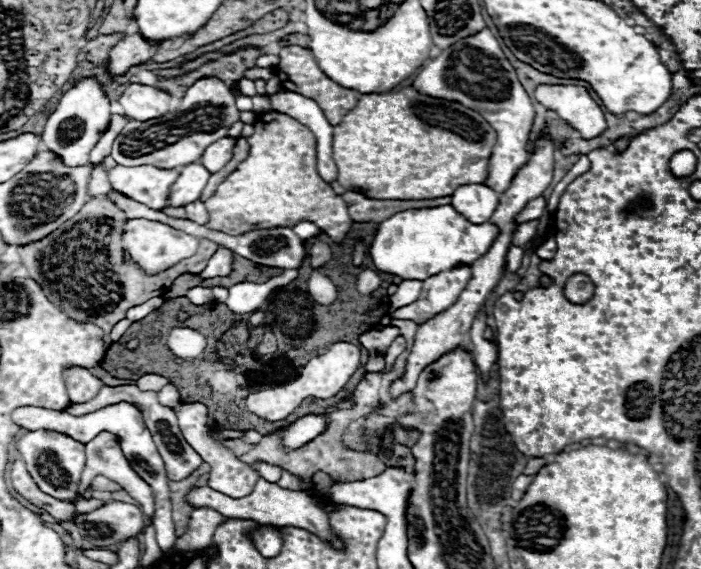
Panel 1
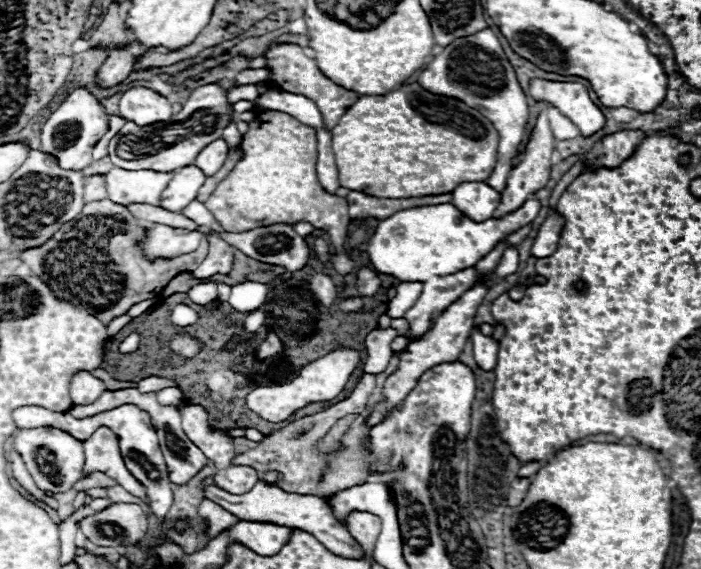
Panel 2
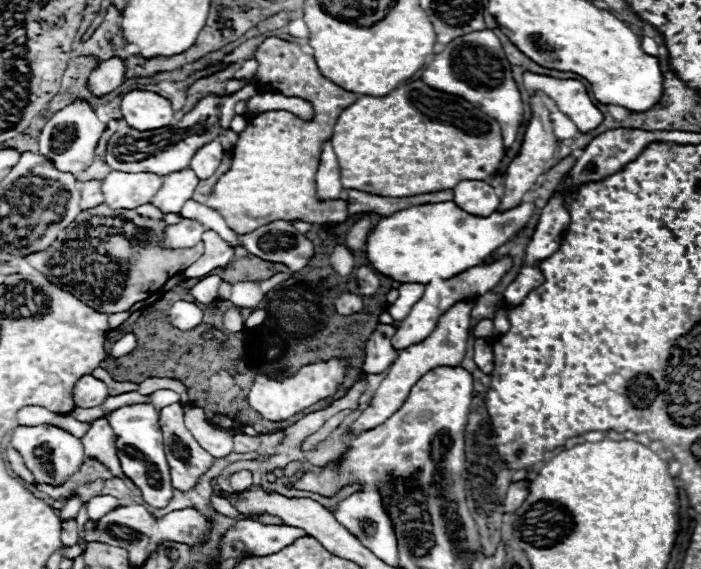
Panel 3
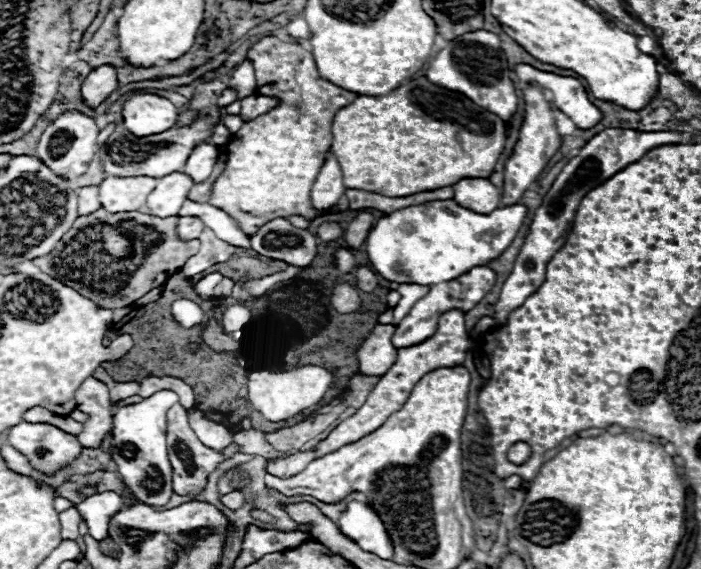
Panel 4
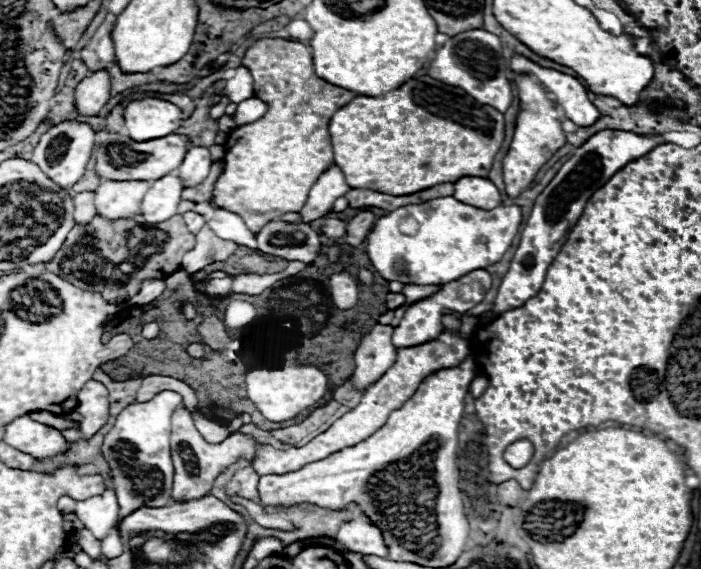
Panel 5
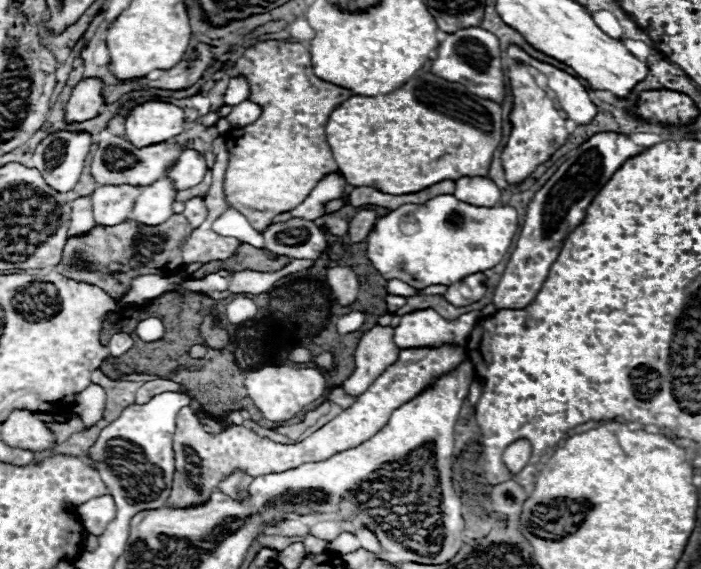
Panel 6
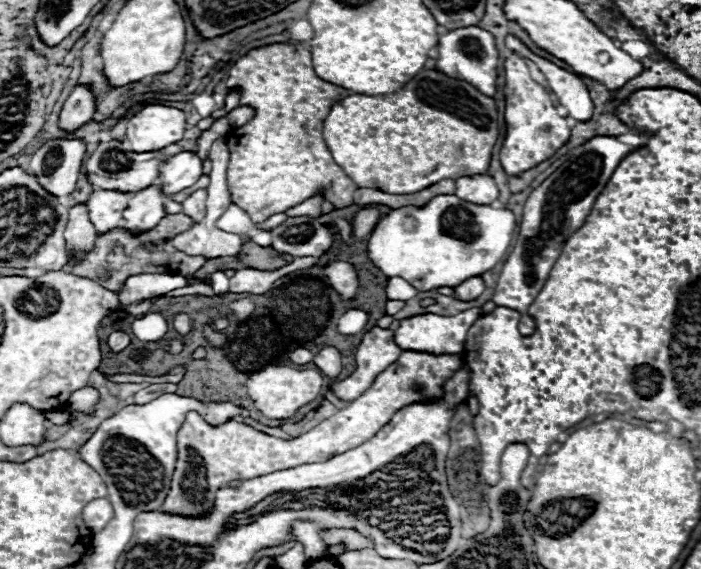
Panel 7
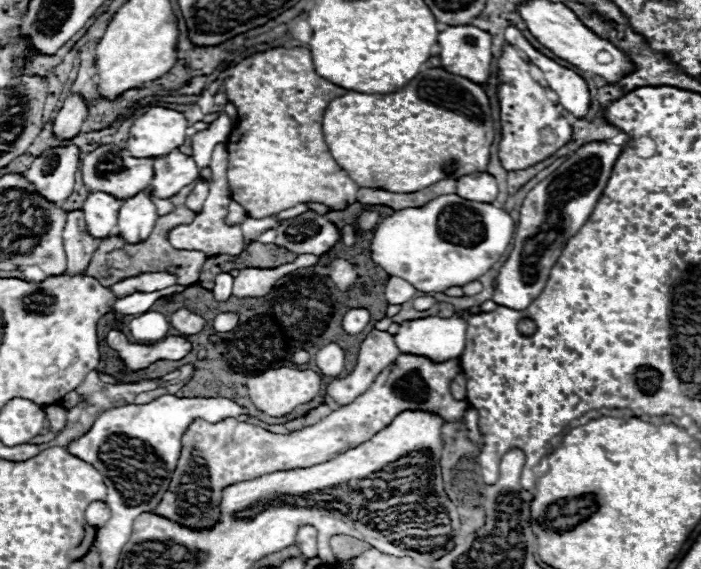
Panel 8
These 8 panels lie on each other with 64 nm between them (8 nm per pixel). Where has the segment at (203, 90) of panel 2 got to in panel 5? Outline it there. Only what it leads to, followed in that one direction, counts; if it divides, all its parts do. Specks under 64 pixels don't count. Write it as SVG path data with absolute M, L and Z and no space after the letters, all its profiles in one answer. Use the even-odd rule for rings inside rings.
M114 132L108 134L98 148L96 172L102 180L158 180L182 164L188 148L190 140L184 134L168 134L166 138L154 138L150 142L134 142L132 138Z

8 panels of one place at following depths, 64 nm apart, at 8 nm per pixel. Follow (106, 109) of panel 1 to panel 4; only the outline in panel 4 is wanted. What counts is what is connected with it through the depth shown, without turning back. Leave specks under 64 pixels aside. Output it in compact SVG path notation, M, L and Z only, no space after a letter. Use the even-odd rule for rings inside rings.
M68 110L62 112L54 122L50 122L46 126L46 130L40 136L40 142L36 146L36 156L46 162L46 166L50 166L50 170L54 170L58 176L64 178L78 178L86 172L88 164L92 162L98 144L96 138L100 134L100 128L96 124L96 120L92 116L86 116L78 110Z

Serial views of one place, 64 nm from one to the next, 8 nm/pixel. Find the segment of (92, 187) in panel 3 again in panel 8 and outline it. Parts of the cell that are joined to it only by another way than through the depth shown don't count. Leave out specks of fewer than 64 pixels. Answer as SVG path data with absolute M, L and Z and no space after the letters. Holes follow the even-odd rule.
M82 210L68 212L64 228L64 248L68 256L68 274L82 274L96 250L96 240L86 230Z

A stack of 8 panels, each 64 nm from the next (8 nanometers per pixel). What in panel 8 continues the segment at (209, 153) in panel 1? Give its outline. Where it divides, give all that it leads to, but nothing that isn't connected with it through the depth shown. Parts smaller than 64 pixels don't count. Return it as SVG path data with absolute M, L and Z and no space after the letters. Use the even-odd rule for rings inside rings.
M172 152L166 158L154 162L154 180L148 186L154 198L172 198L184 186L192 184L200 176L198 166L192 156L182 152Z

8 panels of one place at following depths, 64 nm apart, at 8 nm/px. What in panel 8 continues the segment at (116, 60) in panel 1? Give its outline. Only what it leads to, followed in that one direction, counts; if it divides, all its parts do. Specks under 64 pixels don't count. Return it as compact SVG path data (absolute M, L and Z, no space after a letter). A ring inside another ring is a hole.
M70 94L62 110L54 118L54 134L58 140L74 138L88 118L88 104L80 94Z

